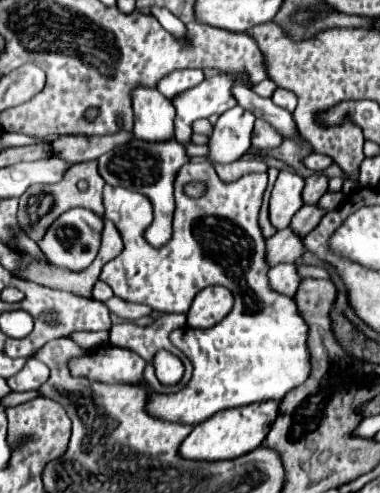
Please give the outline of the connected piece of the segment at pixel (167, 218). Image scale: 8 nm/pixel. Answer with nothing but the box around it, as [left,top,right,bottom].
[98,139,190,249]

